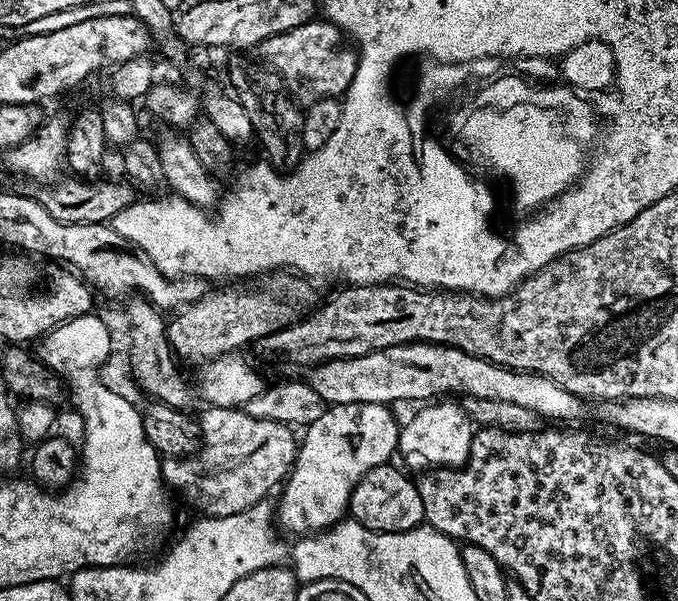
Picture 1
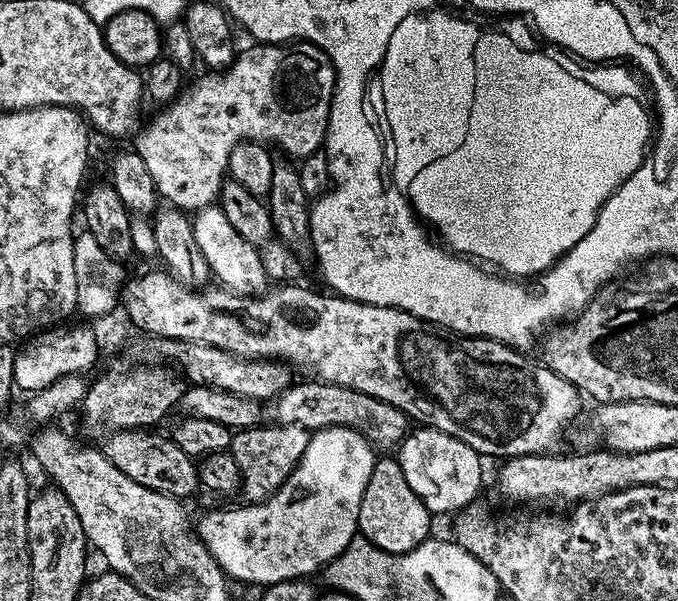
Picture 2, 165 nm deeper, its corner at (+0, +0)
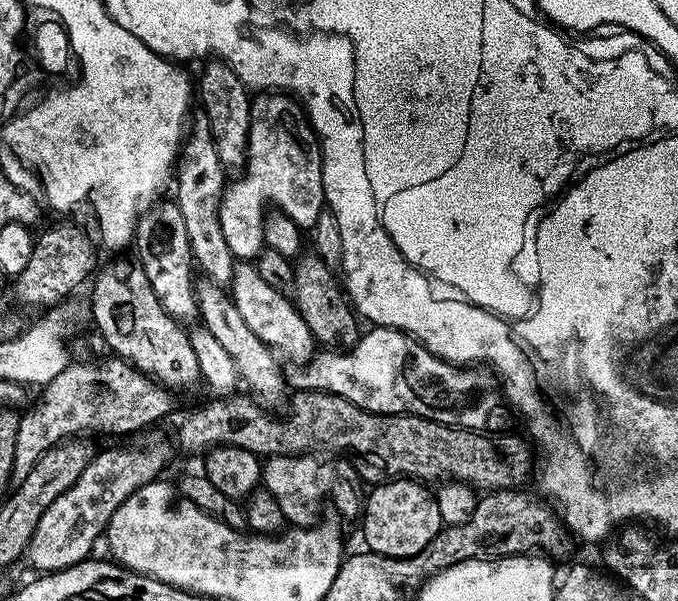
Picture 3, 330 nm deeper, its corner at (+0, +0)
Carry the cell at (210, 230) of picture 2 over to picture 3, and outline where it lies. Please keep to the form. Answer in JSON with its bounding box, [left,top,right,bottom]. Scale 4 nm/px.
[230,262,318,366]

